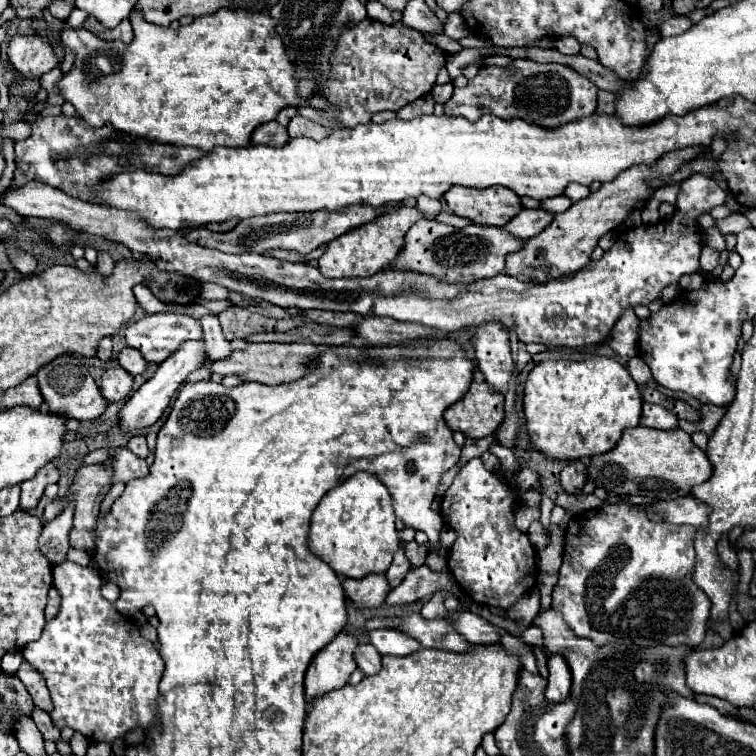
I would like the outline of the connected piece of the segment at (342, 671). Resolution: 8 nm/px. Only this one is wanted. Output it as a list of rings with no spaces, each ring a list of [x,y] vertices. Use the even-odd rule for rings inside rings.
[[[344,630],[336,634],[318,654],[312,658],[306,670],[306,698],[312,700],[330,690],[342,688],[348,684],[350,674],[358,668],[354,662],[356,640]]]

